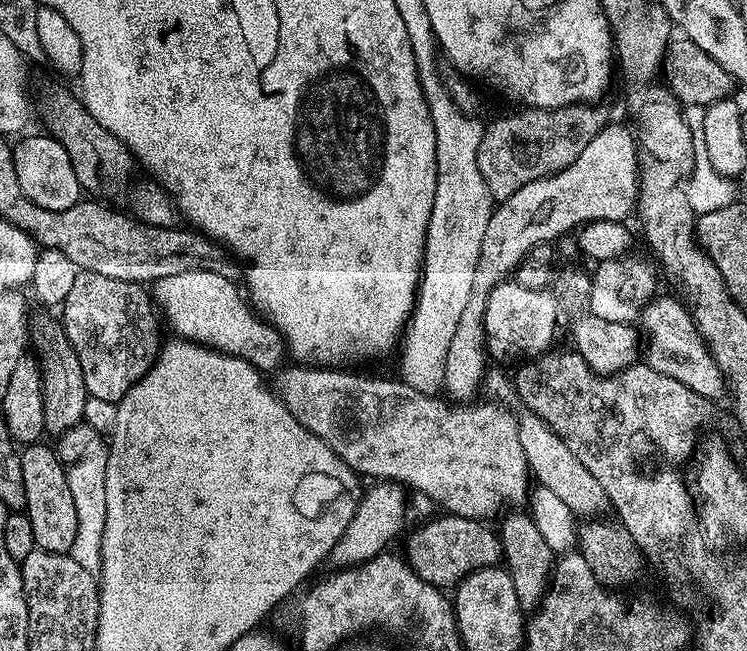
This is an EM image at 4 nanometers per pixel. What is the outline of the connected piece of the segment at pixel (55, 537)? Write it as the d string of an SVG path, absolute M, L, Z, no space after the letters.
M37 442L19 449L22 462L22 482L26 485L26 502L23 511L28 513L30 527L34 530L34 542L41 552L68 554L77 537L77 511L67 482L68 469L56 456L51 443Z

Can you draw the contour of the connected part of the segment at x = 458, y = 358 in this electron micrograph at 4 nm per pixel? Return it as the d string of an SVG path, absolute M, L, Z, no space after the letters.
M615 122L609 123L598 135L566 166L566 170L553 172L546 178L538 178L534 182L526 182L522 190L514 190L510 198L499 201L493 207L490 226L486 226L486 235L482 238L482 250L478 258L478 266L474 270L474 286L470 289L470 299L462 310L462 318L458 318L458 330L454 330L454 338L450 341L450 350L446 350L444 363L443 391L453 401L468 402L472 395L481 391L490 364L487 342L484 335L484 315L486 314L487 296L501 281L507 281L515 273L518 262L535 244L552 244L559 236L568 231L579 229L593 220L627 221L637 211L637 200L640 190L640 157L638 141L631 127L623 128Z

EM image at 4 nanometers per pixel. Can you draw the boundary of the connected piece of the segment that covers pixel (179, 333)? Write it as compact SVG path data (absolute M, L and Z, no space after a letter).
M190 270L187 274L170 274L170 278L152 281L150 295L155 307L168 315L168 324L179 339L240 356L264 374L275 373L285 363L286 345L282 334L253 311L237 281L222 278L222 274L210 270Z

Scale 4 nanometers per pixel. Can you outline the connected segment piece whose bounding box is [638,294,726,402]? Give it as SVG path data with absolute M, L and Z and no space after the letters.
M657 295L640 313L638 324L642 329L643 339L648 339L648 349L645 347L642 352L643 359L654 370L658 370L658 374L666 374L666 378L675 378L677 382L682 382L682 386L694 390L694 394L704 397L709 402L726 396L724 375L715 364L707 343L696 328L683 299L675 300L672 296Z

